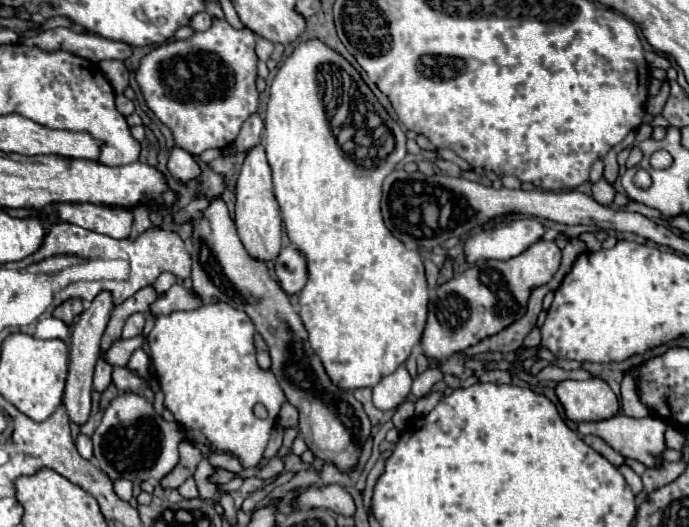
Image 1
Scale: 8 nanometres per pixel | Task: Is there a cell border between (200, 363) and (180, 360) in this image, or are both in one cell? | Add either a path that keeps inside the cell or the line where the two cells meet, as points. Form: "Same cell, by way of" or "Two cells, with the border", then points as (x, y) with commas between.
Same cell, by way of (190, 361)

